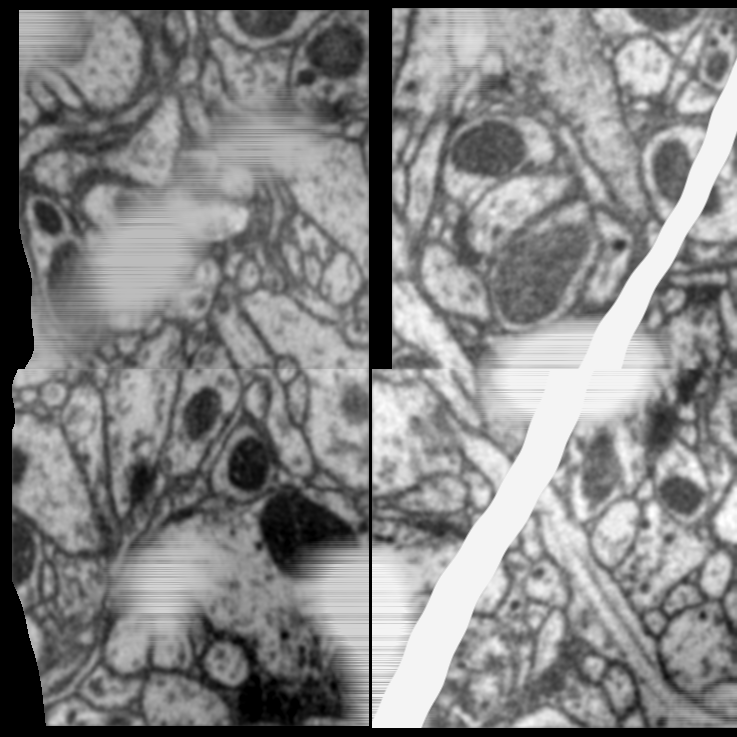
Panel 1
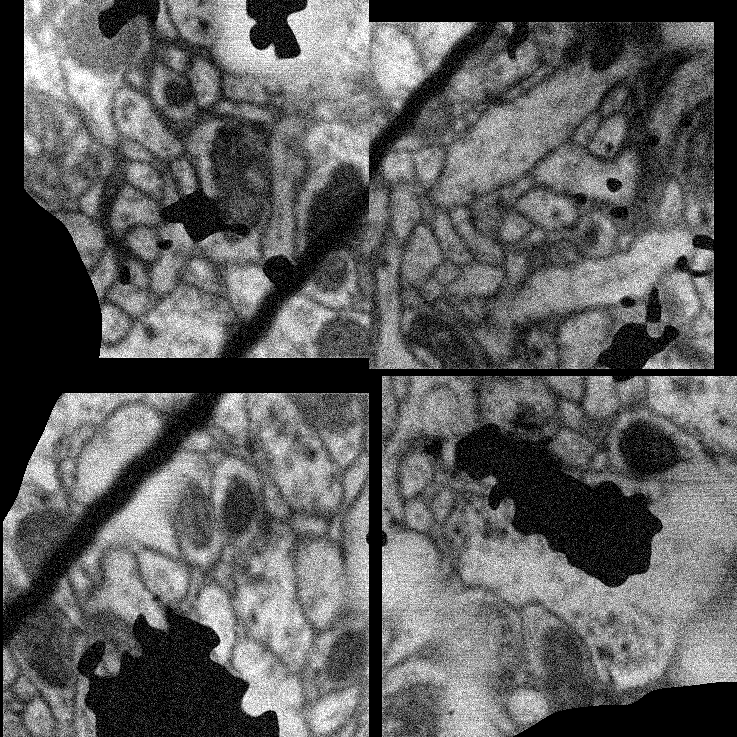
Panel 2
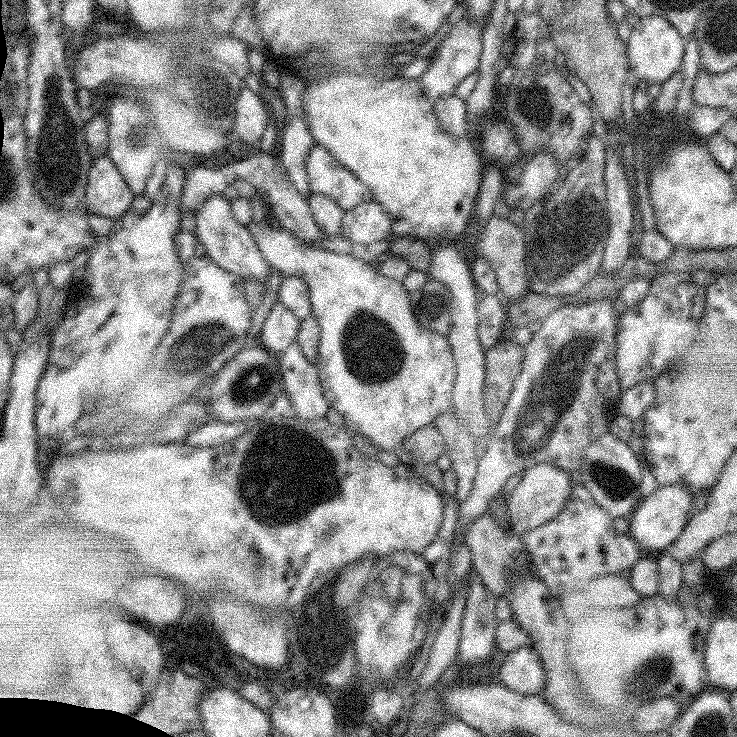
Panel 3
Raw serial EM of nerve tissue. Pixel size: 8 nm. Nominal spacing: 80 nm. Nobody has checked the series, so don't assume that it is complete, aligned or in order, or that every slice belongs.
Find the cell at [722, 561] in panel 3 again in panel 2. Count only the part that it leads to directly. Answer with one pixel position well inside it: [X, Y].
[161, 577]

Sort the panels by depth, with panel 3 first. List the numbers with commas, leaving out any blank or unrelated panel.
3, 1, 2

